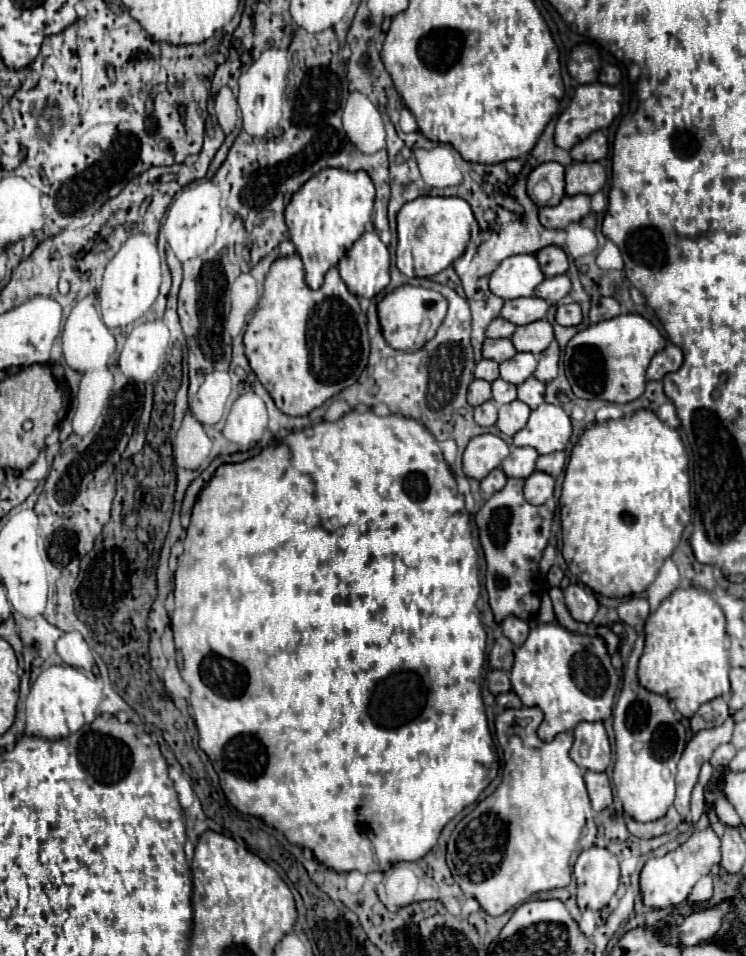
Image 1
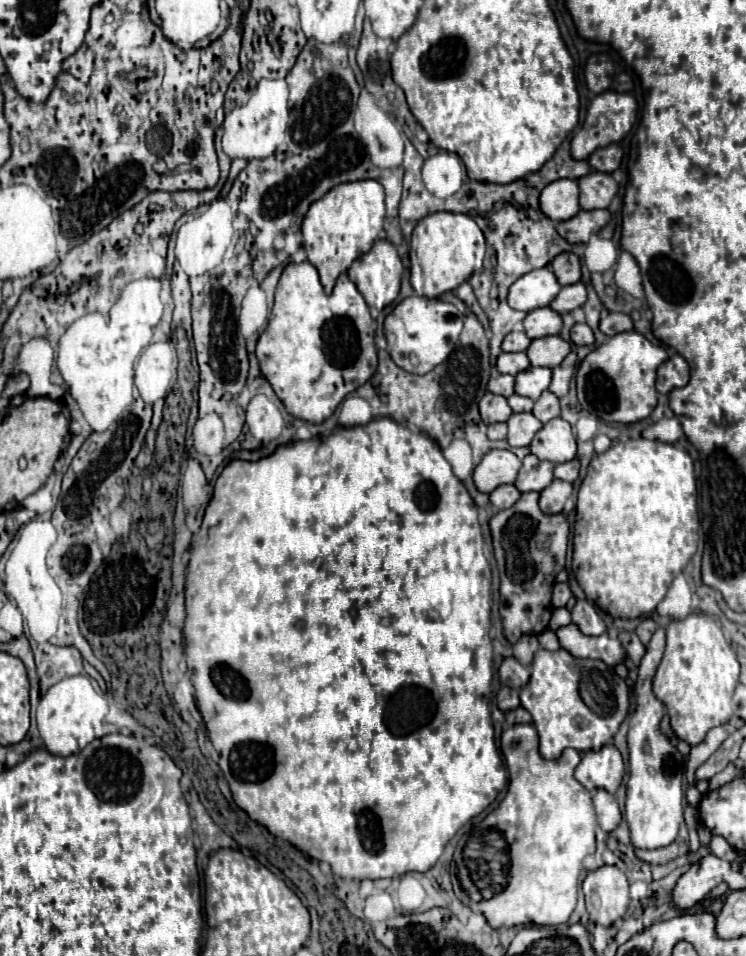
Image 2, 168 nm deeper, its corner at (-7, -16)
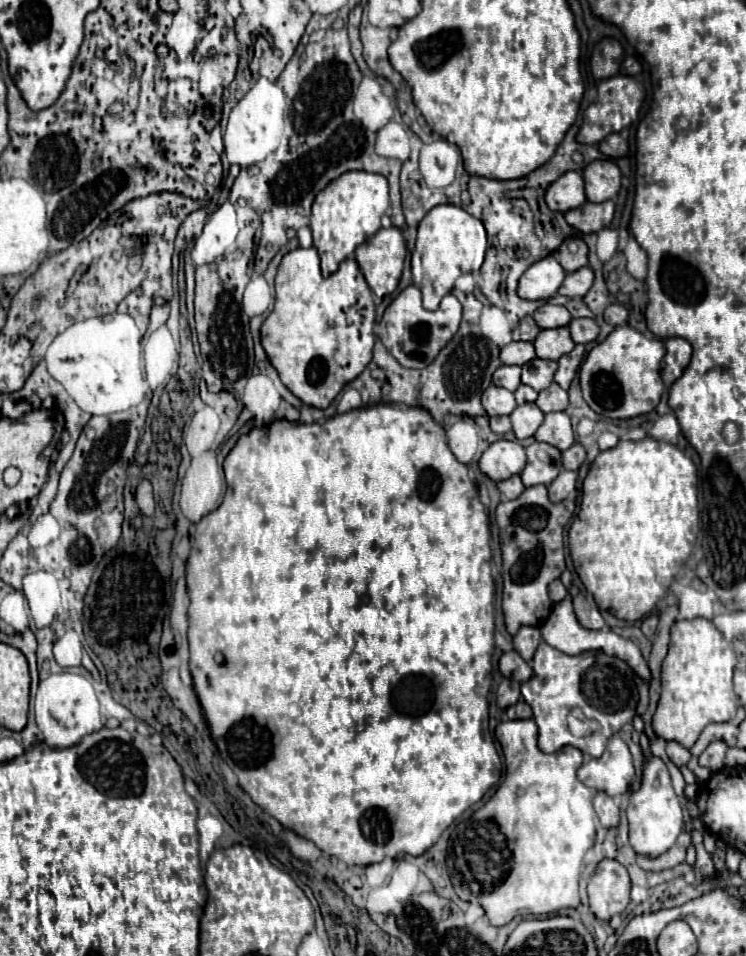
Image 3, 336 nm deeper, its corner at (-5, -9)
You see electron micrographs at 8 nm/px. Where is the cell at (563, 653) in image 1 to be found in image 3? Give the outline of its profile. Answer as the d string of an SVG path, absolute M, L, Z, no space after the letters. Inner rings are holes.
M542 641L532 659L532 669L534 677L522 683L520 692L534 711L534 721L538 725L538 747L544 753L554 753L564 745L572 745L590 757L600 757L604 753L608 737L617 733L628 721L632 721L638 691L632 683L634 671L624 661L598 651L588 651L572 657ZM574 707L580 707L586 717L596 719L600 723L600 729L588 737L570 735L566 717Z

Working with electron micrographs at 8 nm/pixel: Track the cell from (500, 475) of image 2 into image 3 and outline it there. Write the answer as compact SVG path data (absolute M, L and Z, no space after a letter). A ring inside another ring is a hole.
M500 439L492 443L480 457L478 467L480 471L490 477L492 481L508 479L516 473L520 473L526 465L526 453L520 443L512 443L506 439Z

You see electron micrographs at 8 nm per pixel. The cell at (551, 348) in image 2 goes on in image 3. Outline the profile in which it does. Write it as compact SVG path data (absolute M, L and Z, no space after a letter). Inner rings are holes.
M558 327L558 329L540 331L532 345L536 349L536 357L540 357L540 359L558 359L558 357L570 353L576 343L572 341L570 331L566 327Z

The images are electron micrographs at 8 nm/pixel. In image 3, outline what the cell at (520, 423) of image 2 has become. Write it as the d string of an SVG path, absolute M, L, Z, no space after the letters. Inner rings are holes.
M524 403L510 413L510 421L512 421L512 431L516 439L526 439L526 437L532 437L536 429L542 425L544 413L538 409L536 403Z

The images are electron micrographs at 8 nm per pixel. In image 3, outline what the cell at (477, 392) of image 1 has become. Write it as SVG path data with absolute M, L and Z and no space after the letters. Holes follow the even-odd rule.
M490 385L482 393L482 405L490 417L492 415L510 415L516 409L514 393L508 389L496 387L496 385Z

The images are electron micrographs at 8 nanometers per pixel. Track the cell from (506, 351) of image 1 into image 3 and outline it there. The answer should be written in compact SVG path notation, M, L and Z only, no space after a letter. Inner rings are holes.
M518 341L518 343L508 343L506 347L500 349L500 361L504 365L524 365L528 361L532 361L536 357L534 353L534 345L532 343L524 343L524 341Z

